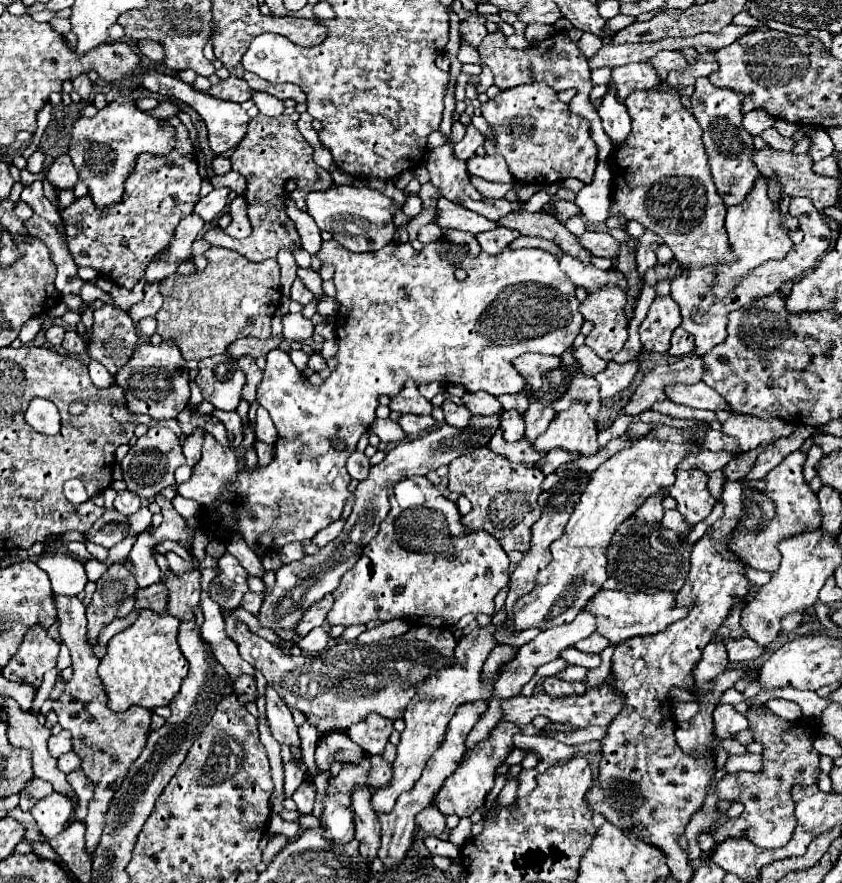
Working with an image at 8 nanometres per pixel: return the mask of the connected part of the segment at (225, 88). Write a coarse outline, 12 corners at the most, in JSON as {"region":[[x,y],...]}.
{"region":[[227,77],[209,95],[243,103],[251,99],[245,79]]}

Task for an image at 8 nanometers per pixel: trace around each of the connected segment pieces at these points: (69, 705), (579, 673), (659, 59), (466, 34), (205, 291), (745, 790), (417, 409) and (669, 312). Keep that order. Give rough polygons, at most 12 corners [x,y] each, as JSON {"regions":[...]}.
{"regions":[[[55,595],[73,679],[53,709],[95,783],[85,849],[141,755],[151,711],[109,711],[85,605]],[[567,667],[557,677],[567,679],[583,679],[589,673],[587,667]],[[661,51],[649,61],[663,81],[689,65],[681,51]],[[486,18],[461,21],[461,37],[477,47],[487,35]],[[209,247],[159,283],[157,333],[197,363],[271,337],[279,263]],[[745,713],[761,773],[727,773],[719,799],[745,811],[717,839],[783,847],[793,785],[817,783],[817,727]],[[407,381],[395,395],[391,411],[429,415],[433,405],[419,395],[417,385]],[[655,297],[639,327],[643,347],[669,351],[681,315],[671,297]]]}

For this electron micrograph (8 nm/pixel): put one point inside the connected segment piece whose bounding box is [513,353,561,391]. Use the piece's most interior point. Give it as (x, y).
(531, 366)

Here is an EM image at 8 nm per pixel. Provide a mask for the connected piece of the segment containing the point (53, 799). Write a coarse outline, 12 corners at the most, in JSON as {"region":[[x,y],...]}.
{"region":[[61,793],[35,803],[31,815],[49,841],[63,831],[73,801]]}

